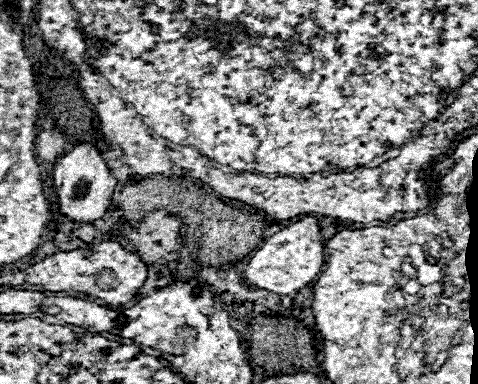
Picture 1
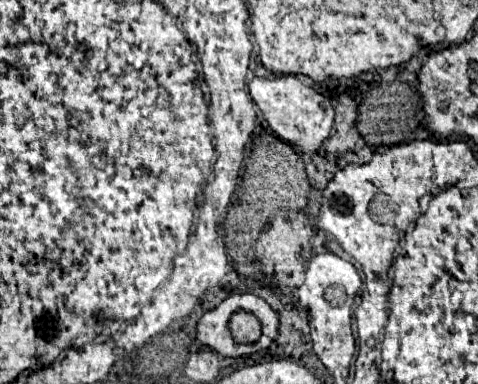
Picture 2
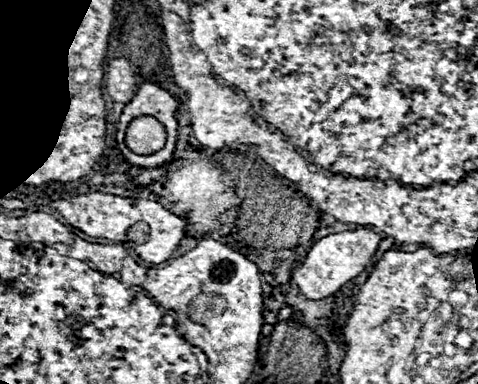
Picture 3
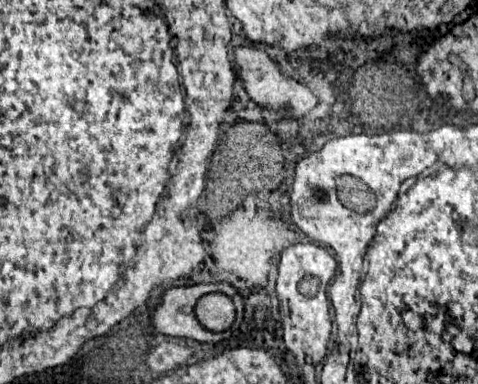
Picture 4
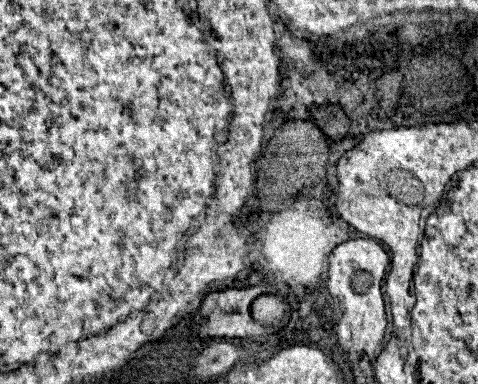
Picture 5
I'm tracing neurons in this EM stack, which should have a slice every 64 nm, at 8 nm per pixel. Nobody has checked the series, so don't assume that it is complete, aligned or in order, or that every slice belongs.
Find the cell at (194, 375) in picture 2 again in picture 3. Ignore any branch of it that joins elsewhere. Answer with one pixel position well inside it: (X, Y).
(119, 82)

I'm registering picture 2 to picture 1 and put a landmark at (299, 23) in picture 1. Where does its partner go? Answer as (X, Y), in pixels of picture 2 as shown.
(62, 131)

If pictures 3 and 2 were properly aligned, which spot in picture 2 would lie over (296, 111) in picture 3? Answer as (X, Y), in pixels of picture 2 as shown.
(164, 192)

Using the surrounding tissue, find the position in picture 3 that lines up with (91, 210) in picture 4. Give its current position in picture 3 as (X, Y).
(284, 50)

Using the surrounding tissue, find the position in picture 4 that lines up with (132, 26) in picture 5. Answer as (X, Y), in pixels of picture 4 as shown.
(88, 21)

